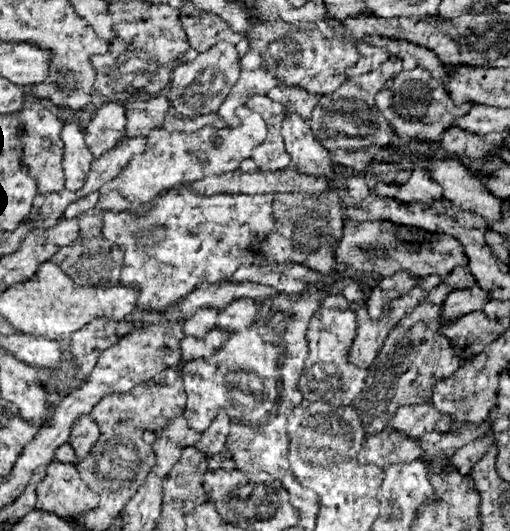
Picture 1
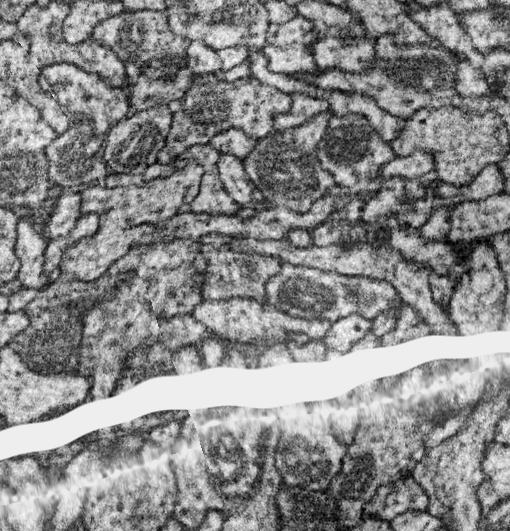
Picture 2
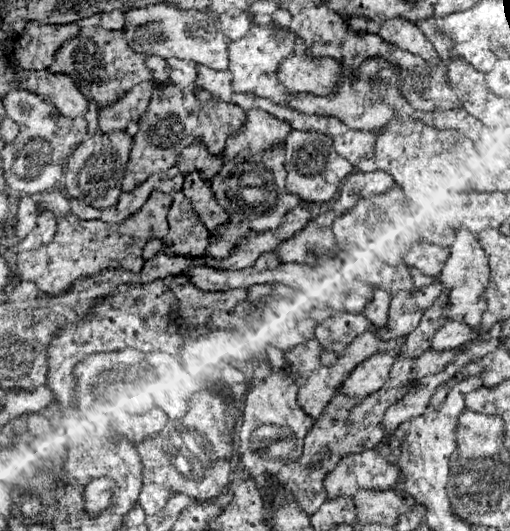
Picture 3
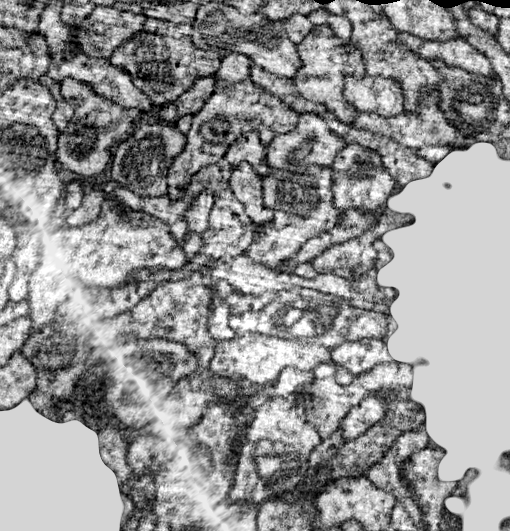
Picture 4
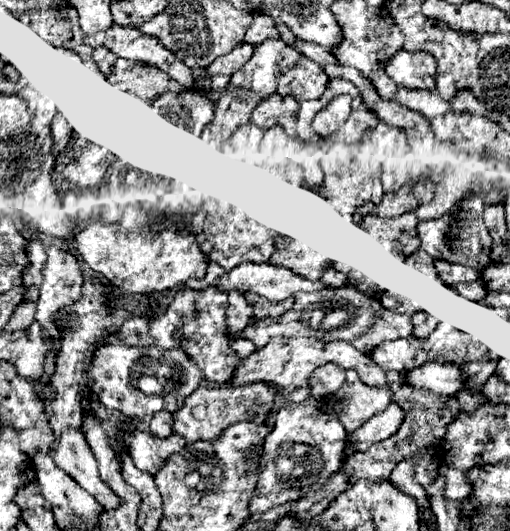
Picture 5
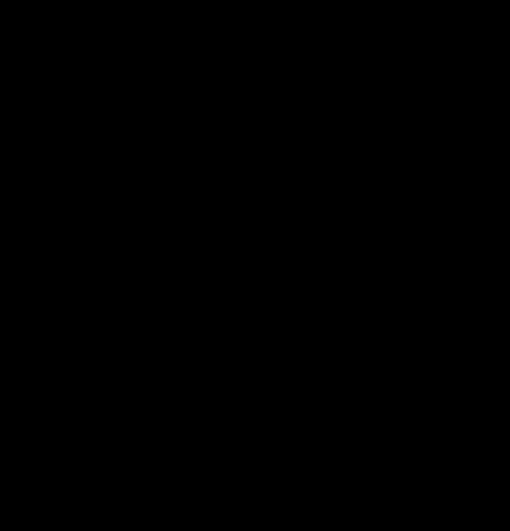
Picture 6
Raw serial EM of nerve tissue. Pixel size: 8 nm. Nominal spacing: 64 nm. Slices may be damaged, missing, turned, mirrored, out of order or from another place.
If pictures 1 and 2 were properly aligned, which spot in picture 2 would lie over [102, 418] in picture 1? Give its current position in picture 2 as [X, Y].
[91, 516]

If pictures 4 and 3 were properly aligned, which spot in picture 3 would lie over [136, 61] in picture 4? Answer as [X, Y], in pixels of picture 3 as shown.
[78, 75]

